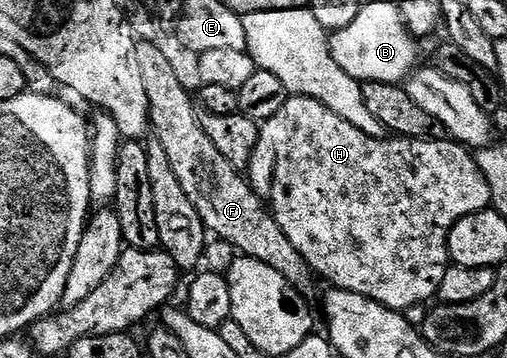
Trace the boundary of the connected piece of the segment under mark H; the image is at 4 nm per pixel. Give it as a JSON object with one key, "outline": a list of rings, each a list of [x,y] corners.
{"outline":[[[291,95],[284,102],[284,106],[280,106],[278,113],[276,113],[272,118],[265,120],[260,129],[261,133],[258,144],[254,148],[249,164],[248,179],[254,191],[259,194],[266,194],[266,191],[268,191],[270,188],[270,200],[268,196],[268,204],[272,209],[272,215],[275,222],[277,222],[277,224],[280,226],[280,230],[284,230],[284,234],[292,242],[292,246],[296,246],[298,253],[304,257],[307,264],[310,265],[311,269],[313,269],[313,271],[317,273],[319,277],[327,276],[328,279],[332,280],[330,282],[333,285],[336,285],[340,288],[346,288],[350,292],[362,292],[366,296],[373,296],[376,302],[380,302],[381,304],[386,305],[386,307],[395,310],[407,310],[406,308],[412,307],[413,304],[422,304],[425,302],[425,300],[430,299],[433,301],[435,297],[437,297],[440,282],[444,282],[444,274],[446,273],[448,265],[451,263],[450,231],[452,230],[452,226],[457,220],[464,218],[468,214],[472,214],[473,212],[484,212],[491,207],[490,187],[484,178],[484,174],[480,170],[475,153],[471,151],[471,149],[467,148],[465,144],[459,144],[458,141],[453,138],[445,138],[446,140],[432,140],[433,138],[411,138],[403,135],[395,135],[393,138],[381,140],[380,138],[369,137],[368,134],[364,134],[364,130],[360,130],[356,126],[352,126],[350,122],[345,121],[340,115],[333,113],[328,106],[322,105],[320,101],[316,101],[310,96]]]}

